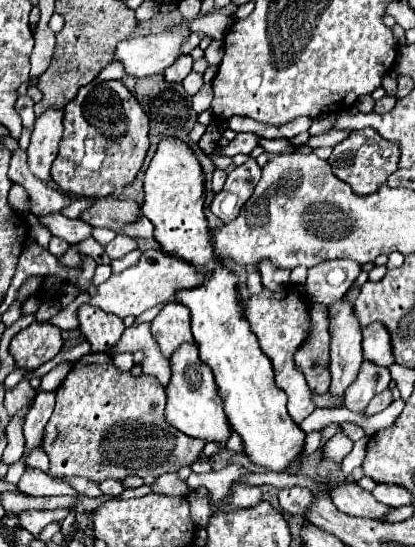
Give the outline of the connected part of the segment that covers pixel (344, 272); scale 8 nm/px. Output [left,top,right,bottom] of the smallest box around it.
[306,259,362,307]

